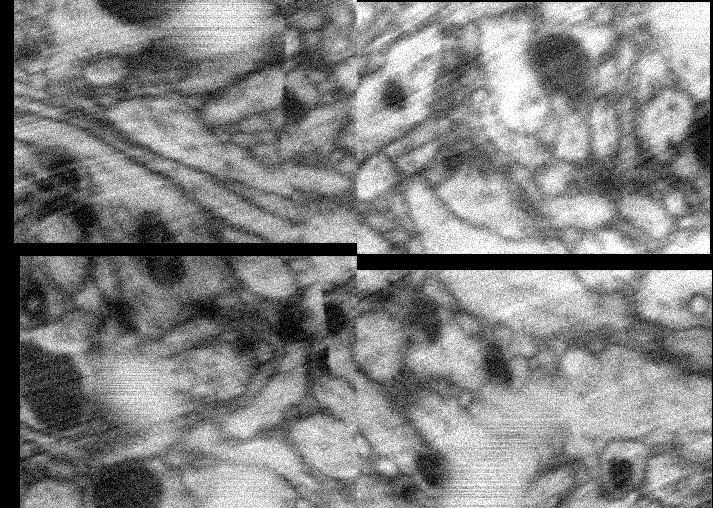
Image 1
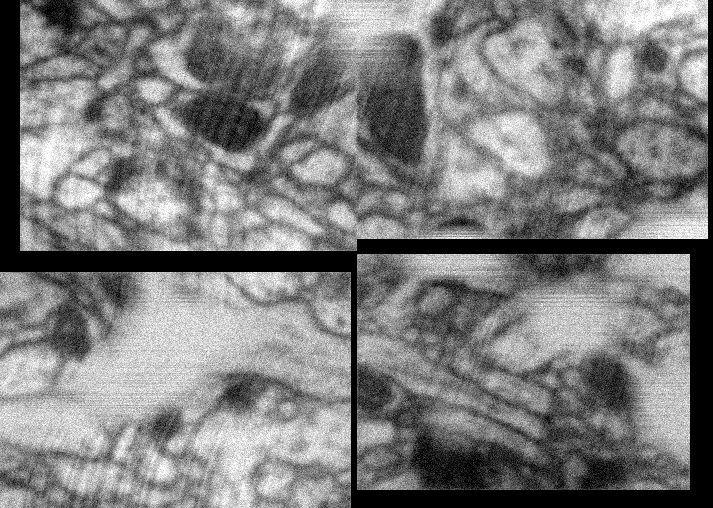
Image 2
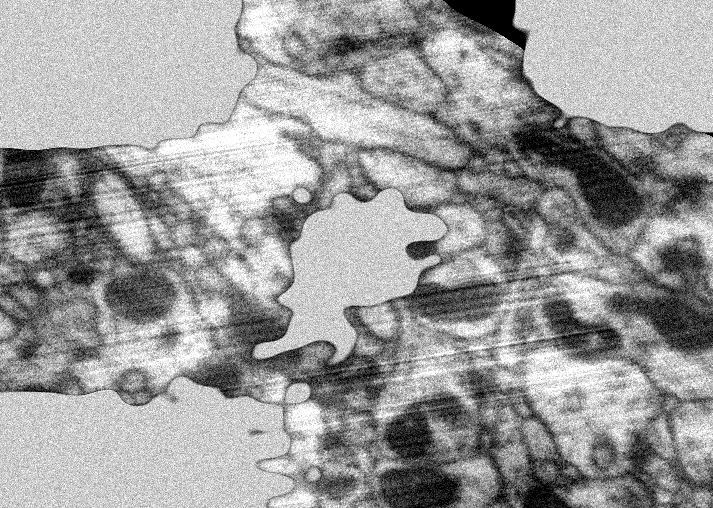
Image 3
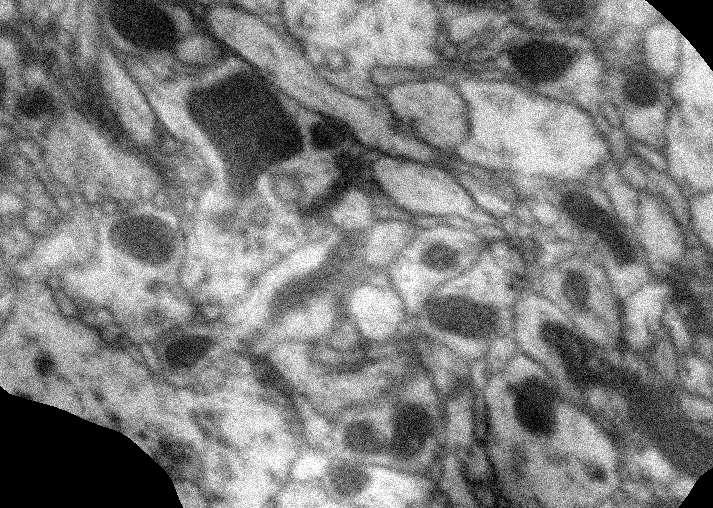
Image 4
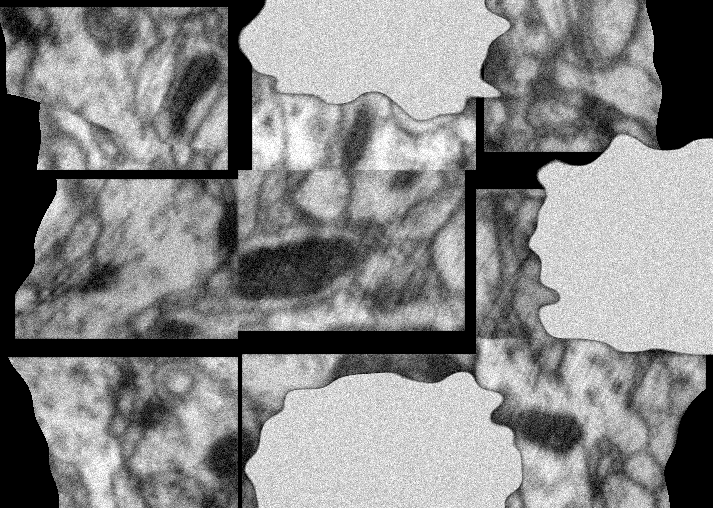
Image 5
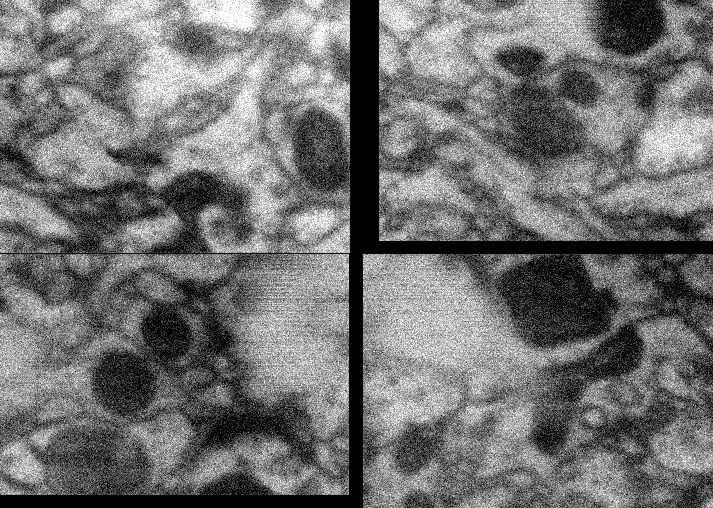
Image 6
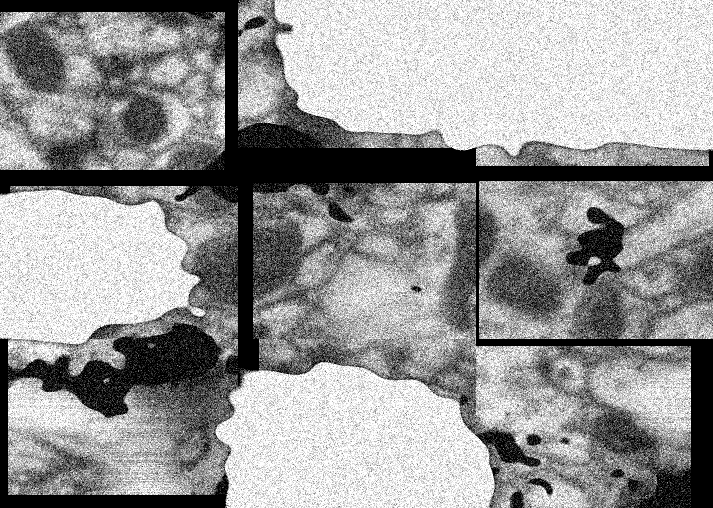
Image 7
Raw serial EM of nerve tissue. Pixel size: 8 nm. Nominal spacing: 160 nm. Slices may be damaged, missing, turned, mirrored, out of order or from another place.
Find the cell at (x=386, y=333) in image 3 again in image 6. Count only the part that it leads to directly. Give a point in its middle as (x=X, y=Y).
(x=16, y=458)

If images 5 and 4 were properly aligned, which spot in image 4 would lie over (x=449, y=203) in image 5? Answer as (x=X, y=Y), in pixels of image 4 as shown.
(x=436, y=214)

